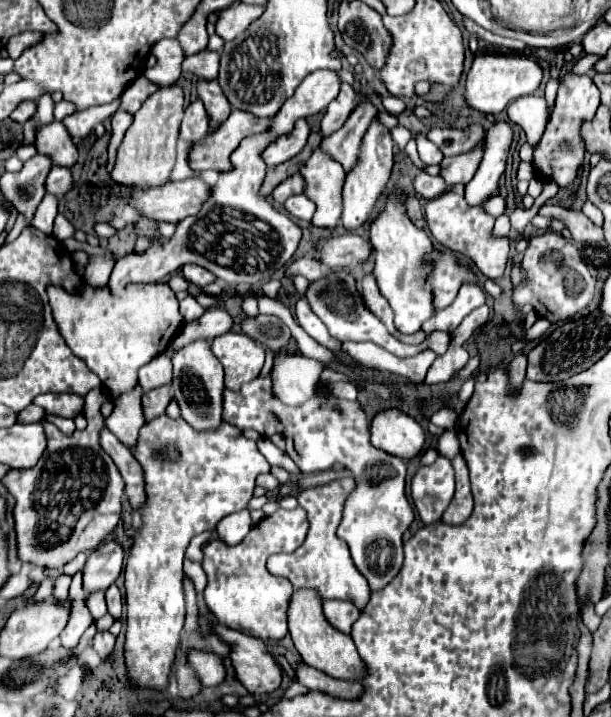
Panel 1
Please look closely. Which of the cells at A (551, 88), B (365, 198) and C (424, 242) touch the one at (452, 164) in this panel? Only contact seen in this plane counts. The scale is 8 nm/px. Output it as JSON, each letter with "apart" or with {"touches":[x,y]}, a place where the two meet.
{"A":"apart","B":"apart","C":"apart"}

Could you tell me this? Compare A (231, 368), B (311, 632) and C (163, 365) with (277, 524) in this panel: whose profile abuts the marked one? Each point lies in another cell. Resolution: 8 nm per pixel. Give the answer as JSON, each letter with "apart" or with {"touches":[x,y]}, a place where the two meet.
{"A":"apart","B":{"touches":[286,611]},"C":"apart"}

